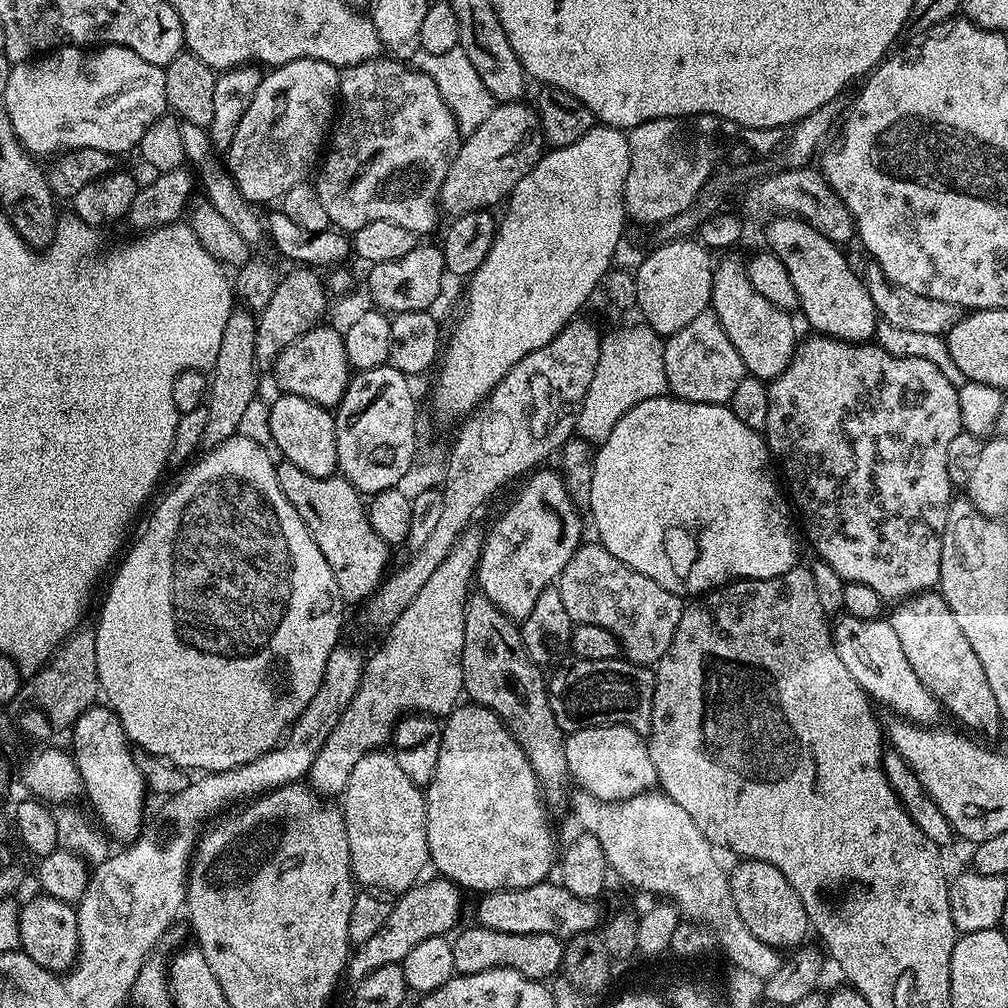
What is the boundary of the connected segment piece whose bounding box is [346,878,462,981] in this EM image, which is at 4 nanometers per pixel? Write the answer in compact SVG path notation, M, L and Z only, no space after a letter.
M425 879L403 893L397 899L400 901L392 904L382 930L378 930L378 934L374 934L370 942L359 945L351 953L346 972L347 975L352 975L353 981L362 979L378 966L400 964L406 958L406 954L410 954L410 950L418 946L418 942L426 942L426 938L435 936L448 936L461 923L459 922L461 889L457 888L451 880L435 879L428 881Z

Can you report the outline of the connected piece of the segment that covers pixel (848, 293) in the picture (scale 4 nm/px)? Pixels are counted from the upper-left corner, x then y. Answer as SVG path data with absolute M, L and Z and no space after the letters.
M787 214L769 219L767 247L786 266L794 290L798 290L799 311L804 312L813 333L833 336L851 344L863 344L876 335L878 313L870 298L861 273L848 265L841 245L835 244L826 234L814 230L804 220Z

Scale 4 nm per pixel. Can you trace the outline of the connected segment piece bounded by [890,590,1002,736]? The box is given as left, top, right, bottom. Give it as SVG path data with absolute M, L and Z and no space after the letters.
M936 590L919 592L893 608L896 609L892 616L890 612L890 622L894 626L894 634L898 634L906 662L914 666L914 674L918 674L922 686L938 698L941 709L952 712L966 727L985 732L988 736L994 735L1002 727L998 702L994 702L994 690L990 690L982 662L978 662L978 654L974 654L966 634L962 634L954 614L950 614L950 606L946 606L944 597Z

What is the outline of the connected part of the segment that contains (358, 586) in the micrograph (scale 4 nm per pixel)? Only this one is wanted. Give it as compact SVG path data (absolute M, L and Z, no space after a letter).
M281 460L276 466L278 487L286 494L286 502L298 510L302 522L306 522L306 530L310 530L310 538L318 542L318 550L322 550L322 558L330 562L330 570L334 574L334 582L338 582L338 594L349 605L359 600L367 601L385 579L388 568L389 544L374 530L368 517L368 509L361 493L339 474L326 478L314 478L314 474L306 474L306 470L298 470L288 460Z

